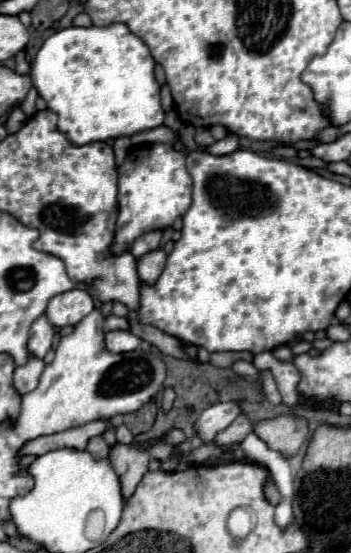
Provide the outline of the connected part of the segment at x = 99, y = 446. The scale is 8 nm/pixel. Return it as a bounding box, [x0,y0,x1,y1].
[86,436,110,458]

